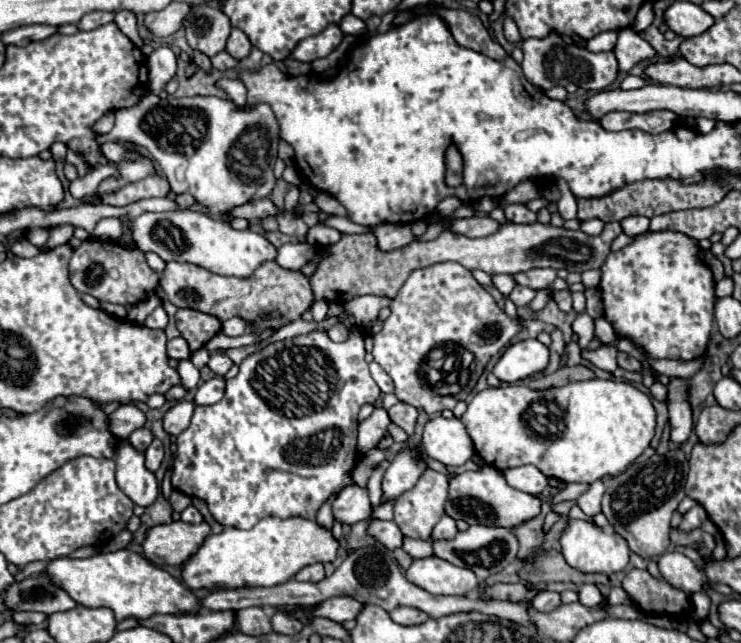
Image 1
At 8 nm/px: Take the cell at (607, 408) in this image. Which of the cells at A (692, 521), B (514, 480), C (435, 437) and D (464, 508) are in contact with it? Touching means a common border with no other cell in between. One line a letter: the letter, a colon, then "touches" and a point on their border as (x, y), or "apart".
A: apart
B: touches (527, 464)
C: touches (468, 434)
D: touches (494, 467)

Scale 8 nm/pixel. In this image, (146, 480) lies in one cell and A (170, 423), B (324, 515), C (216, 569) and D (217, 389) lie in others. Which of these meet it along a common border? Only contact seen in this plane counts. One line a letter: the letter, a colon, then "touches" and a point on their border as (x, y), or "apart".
A: apart
B: apart
C: apart
D: apart

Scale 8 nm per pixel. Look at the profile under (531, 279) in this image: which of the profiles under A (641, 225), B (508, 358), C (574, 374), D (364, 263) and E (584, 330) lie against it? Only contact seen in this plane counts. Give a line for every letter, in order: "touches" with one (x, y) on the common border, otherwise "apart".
A: apart
B: apart
C: apart
D: touches (536, 267)
E: apart

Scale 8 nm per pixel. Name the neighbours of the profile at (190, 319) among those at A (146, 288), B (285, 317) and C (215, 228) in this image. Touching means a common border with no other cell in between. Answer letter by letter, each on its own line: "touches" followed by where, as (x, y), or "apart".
A: apart
B: touches (202, 312)
C: apart

